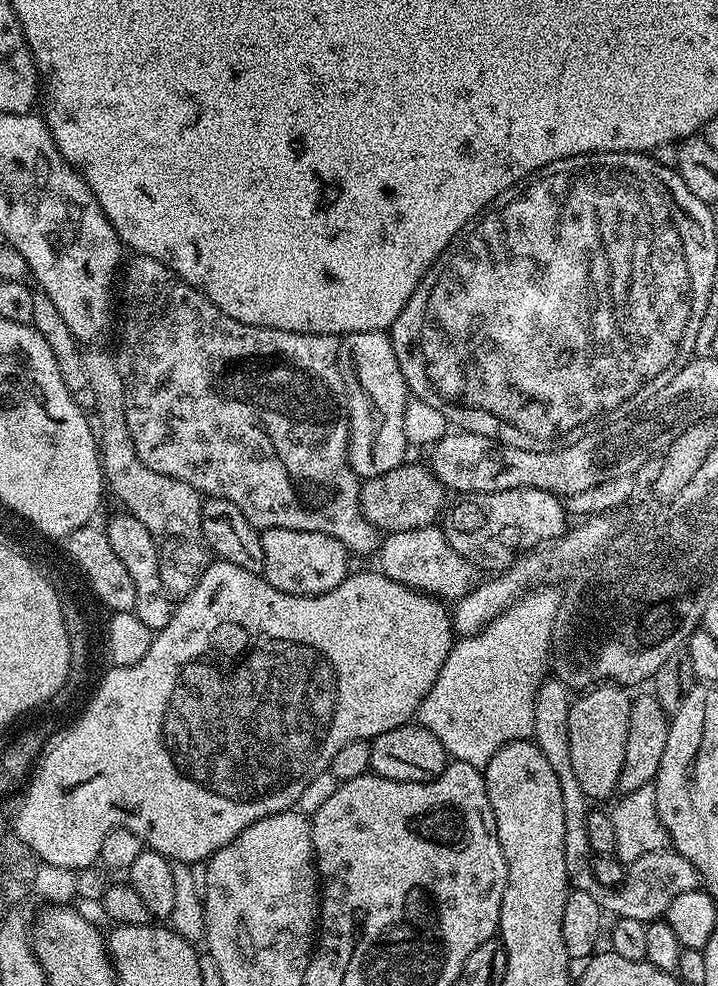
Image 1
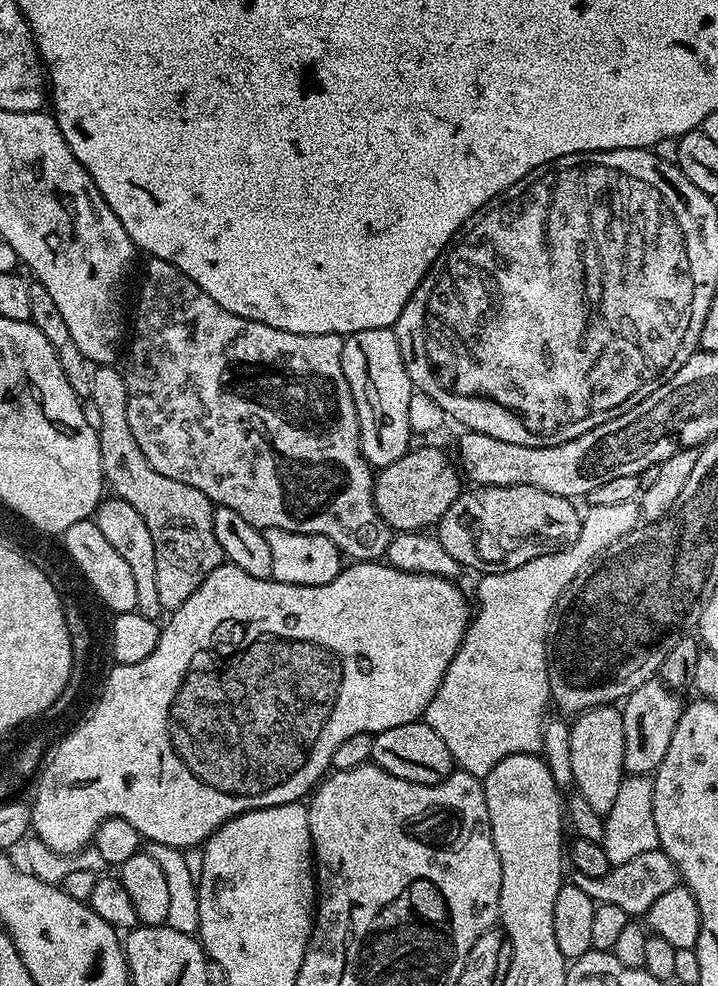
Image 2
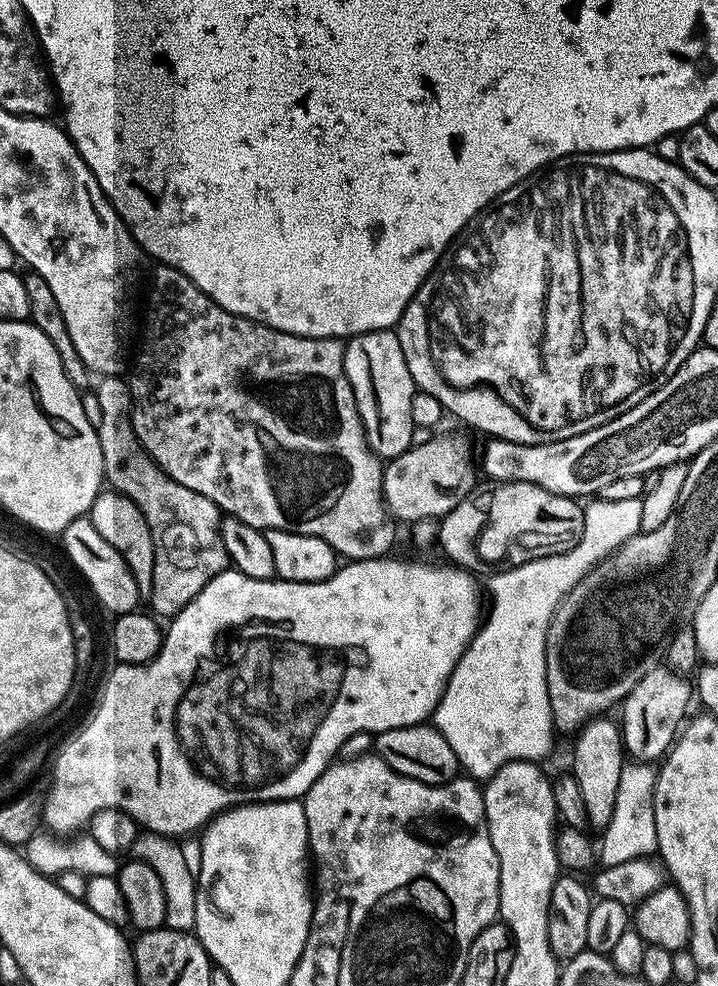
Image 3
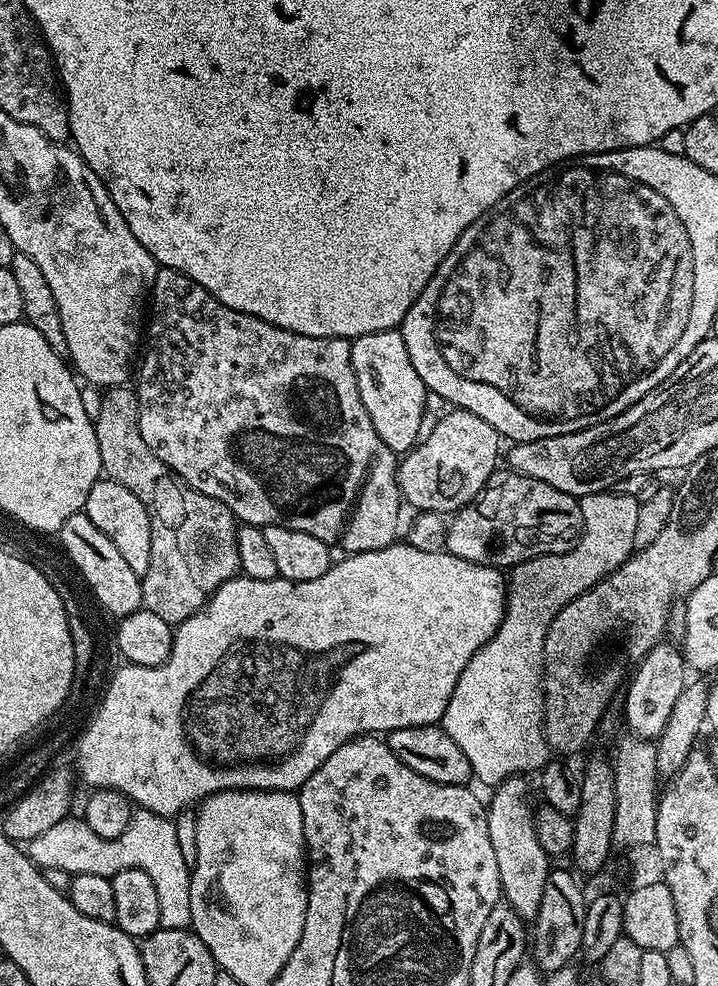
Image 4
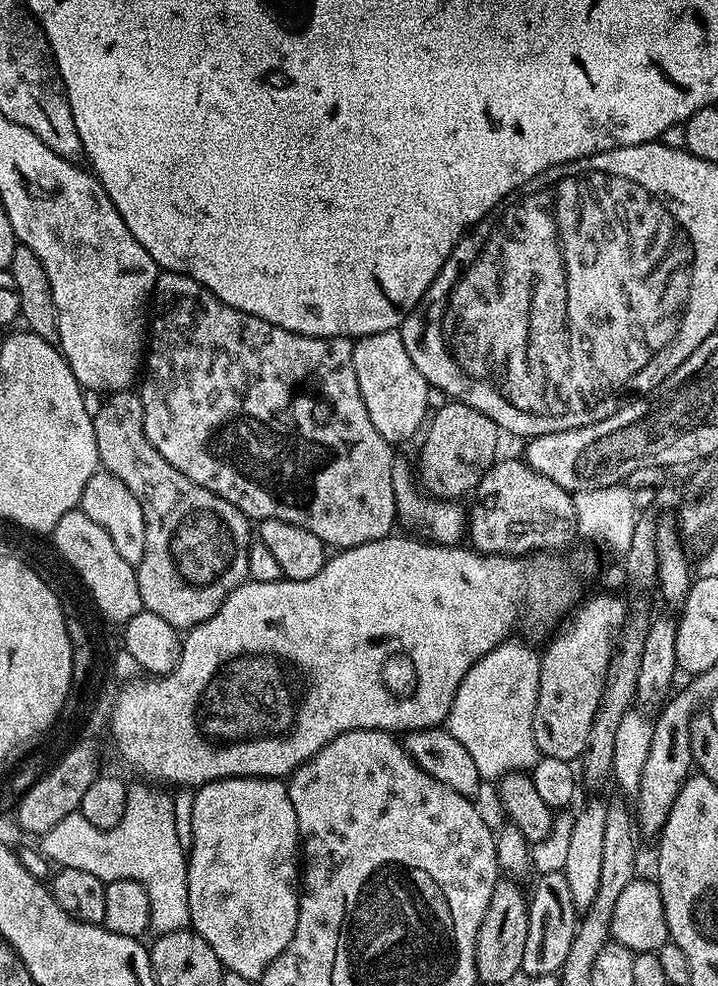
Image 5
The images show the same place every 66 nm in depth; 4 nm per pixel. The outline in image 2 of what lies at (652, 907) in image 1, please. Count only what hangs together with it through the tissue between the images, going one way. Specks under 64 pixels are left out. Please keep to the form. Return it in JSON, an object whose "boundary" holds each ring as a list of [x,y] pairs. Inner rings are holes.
{"boundary":[[[657,848],[654,851],[647,851],[646,854],[640,854],[628,862],[613,865],[602,878],[594,879],[589,875],[573,871],[570,880],[580,890],[587,892],[595,903],[619,906],[622,910],[626,910],[629,917],[636,918],[639,917],[636,916],[638,914],[645,915],[649,906],[656,902],[662,894],[677,887],[680,879],[676,864],[670,862],[669,856]]]}

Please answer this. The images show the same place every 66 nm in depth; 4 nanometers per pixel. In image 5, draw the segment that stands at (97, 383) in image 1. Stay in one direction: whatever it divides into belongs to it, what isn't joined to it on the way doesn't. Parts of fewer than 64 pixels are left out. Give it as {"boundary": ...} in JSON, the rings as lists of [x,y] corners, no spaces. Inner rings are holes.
{"boundary":[[[135,391],[111,393],[101,403],[98,414],[92,418],[92,425],[100,468],[126,482],[130,494],[138,498],[146,518],[146,550],[142,554],[142,562],[135,565],[138,594],[142,594],[144,603],[143,611],[158,614],[158,618],[170,622],[170,626],[178,630],[195,628],[197,624],[209,620],[228,595],[249,579],[248,549],[254,543],[253,525],[242,514],[242,510],[238,510],[238,506],[198,486],[198,482],[190,482],[186,474],[174,470],[174,466],[170,466],[170,462],[166,462],[166,458],[162,458],[162,454],[150,446],[150,438],[146,438],[144,429],[142,402]]]}

